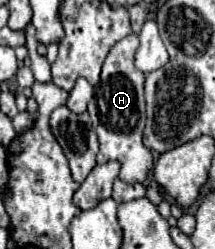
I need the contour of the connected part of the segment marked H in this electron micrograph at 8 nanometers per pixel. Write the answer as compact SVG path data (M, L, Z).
M134 33L124 37L110 49L102 65L100 83L94 87L94 97L88 103L88 113L100 141L98 163L118 161L122 165L118 177L126 183L136 183L136 181L142 183L154 165L152 151L142 143L142 131L146 123L146 109L144 109L146 75L138 71L134 65L136 49L138 49L138 35Z

